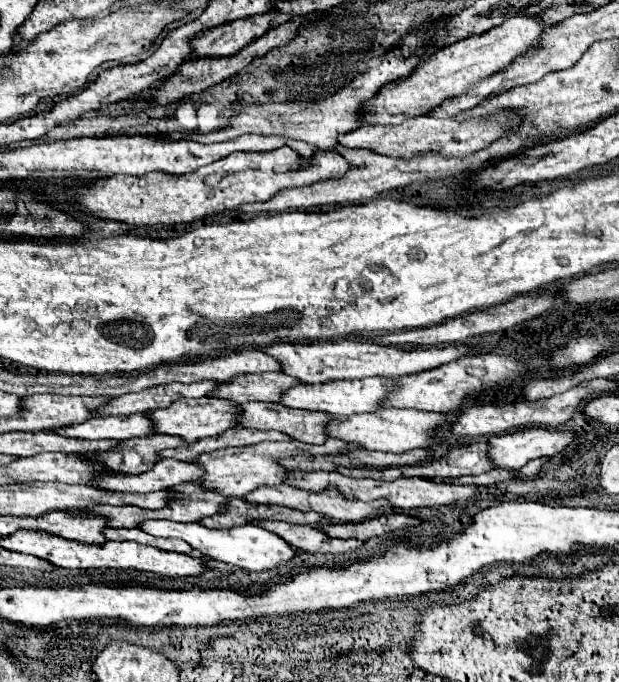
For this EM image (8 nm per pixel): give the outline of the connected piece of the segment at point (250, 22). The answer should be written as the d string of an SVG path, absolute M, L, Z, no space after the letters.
M269 10L267 14L257 14L241 20L233 20L225 26L207 30L205 34L199 34L193 40L193 54L191 58L203 58L203 56L233 56L249 42L263 36L269 28L273 18L279 14L279 10Z

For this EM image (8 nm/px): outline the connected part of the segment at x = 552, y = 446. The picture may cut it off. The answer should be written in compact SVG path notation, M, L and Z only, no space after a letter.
M529 428L489 440L489 458L499 468L519 470L529 460L555 456L575 440L575 430L545 430Z

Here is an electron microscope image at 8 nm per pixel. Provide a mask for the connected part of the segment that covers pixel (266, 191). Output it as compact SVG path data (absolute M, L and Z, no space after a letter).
M281 146L271 152L237 152L221 158L205 168L193 170L189 174L167 174L167 172L149 172L143 176L111 176L101 178L95 184L81 188L77 194L77 202L81 202L81 210L107 220L121 220L131 226L153 226L153 224L177 224L177 222L195 222L207 216L221 216L233 210L239 210L243 204L267 202L277 192L287 188L311 186L321 180L333 180L347 174L351 164L335 150L317 150L311 158L301 158L293 148Z

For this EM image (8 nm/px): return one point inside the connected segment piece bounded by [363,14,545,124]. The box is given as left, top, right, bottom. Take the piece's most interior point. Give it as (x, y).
(455, 69)

